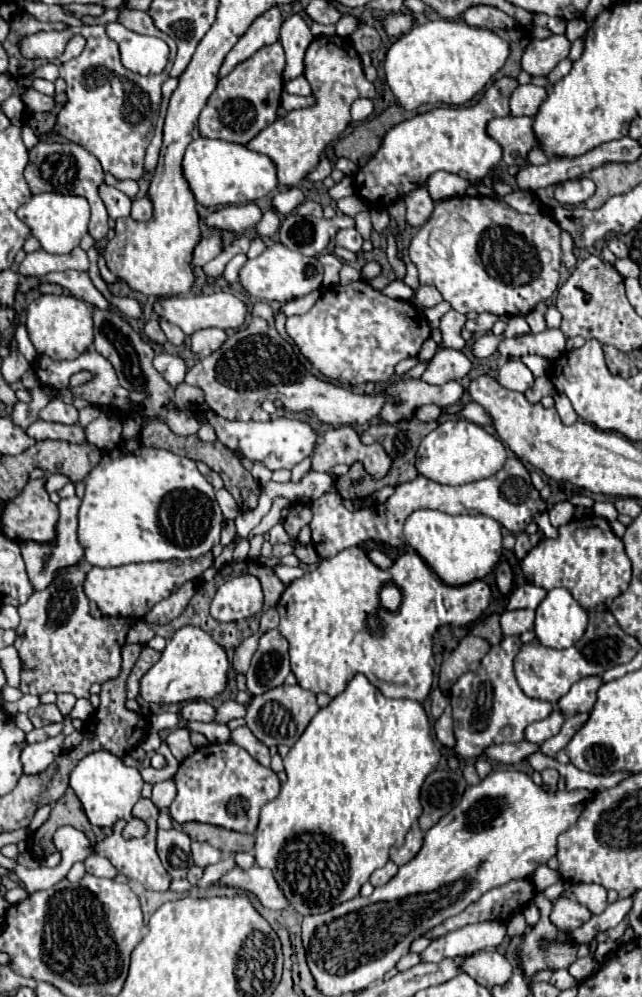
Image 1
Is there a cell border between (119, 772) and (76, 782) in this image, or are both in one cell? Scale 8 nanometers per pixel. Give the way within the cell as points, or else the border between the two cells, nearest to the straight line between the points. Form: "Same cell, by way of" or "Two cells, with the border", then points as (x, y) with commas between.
Same cell, by way of (99, 787)

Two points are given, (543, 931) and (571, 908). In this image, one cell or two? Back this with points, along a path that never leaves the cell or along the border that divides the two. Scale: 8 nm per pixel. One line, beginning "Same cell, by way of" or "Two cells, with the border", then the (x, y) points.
Two cells, with the border (554, 902), (553, 910), (550, 916), (551, 921), (557, 927), (559, 927), (559, 929), (564, 929), (565, 931), (569, 932)

